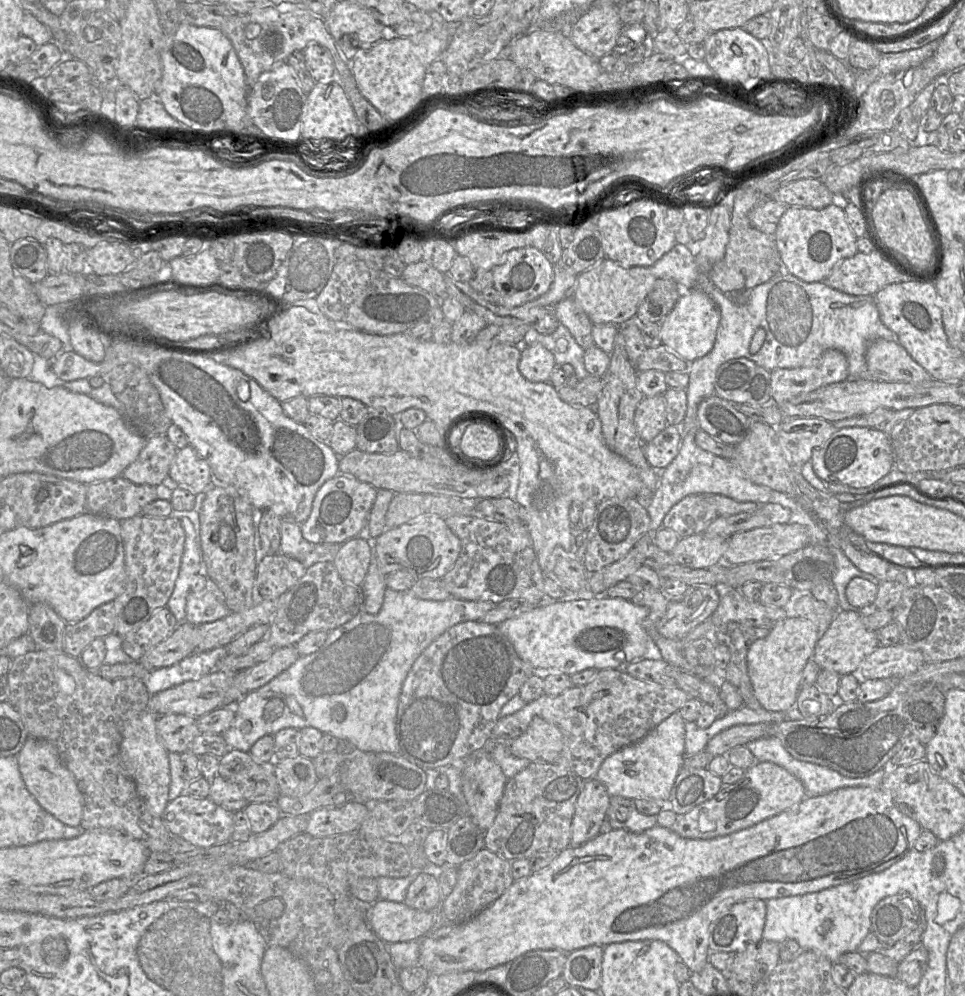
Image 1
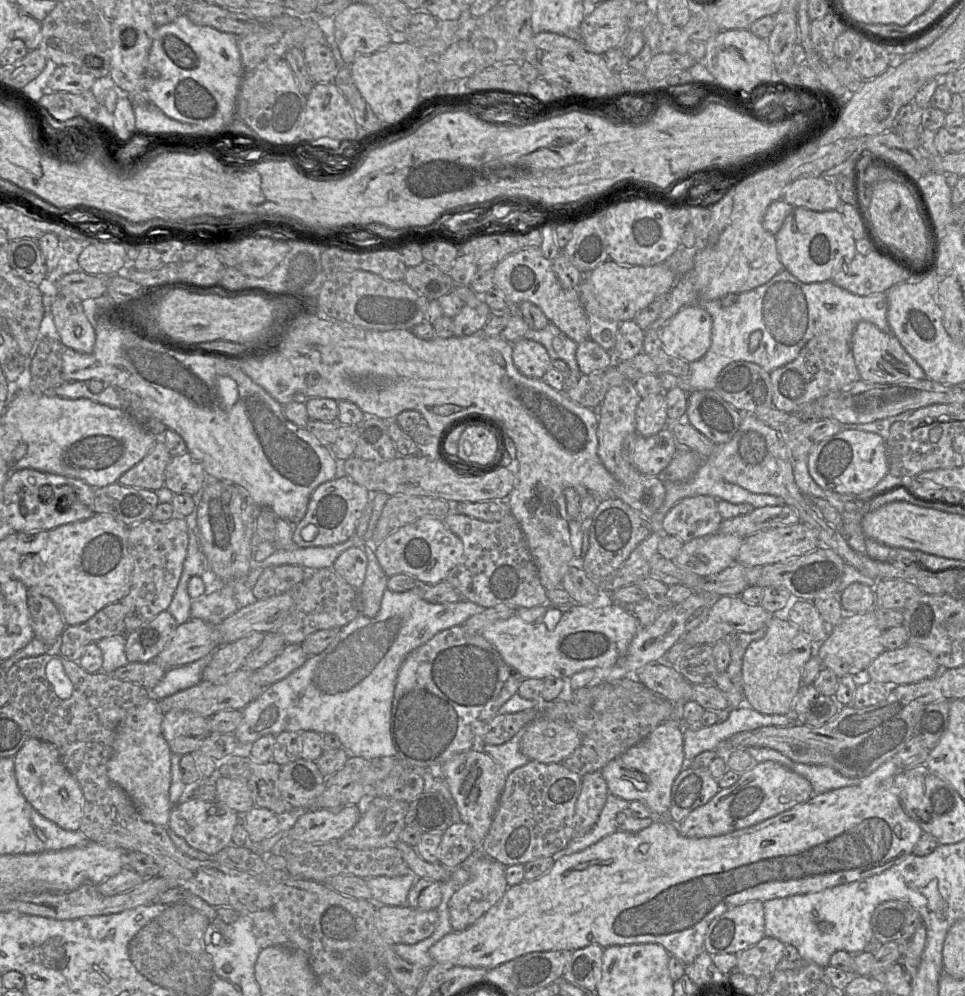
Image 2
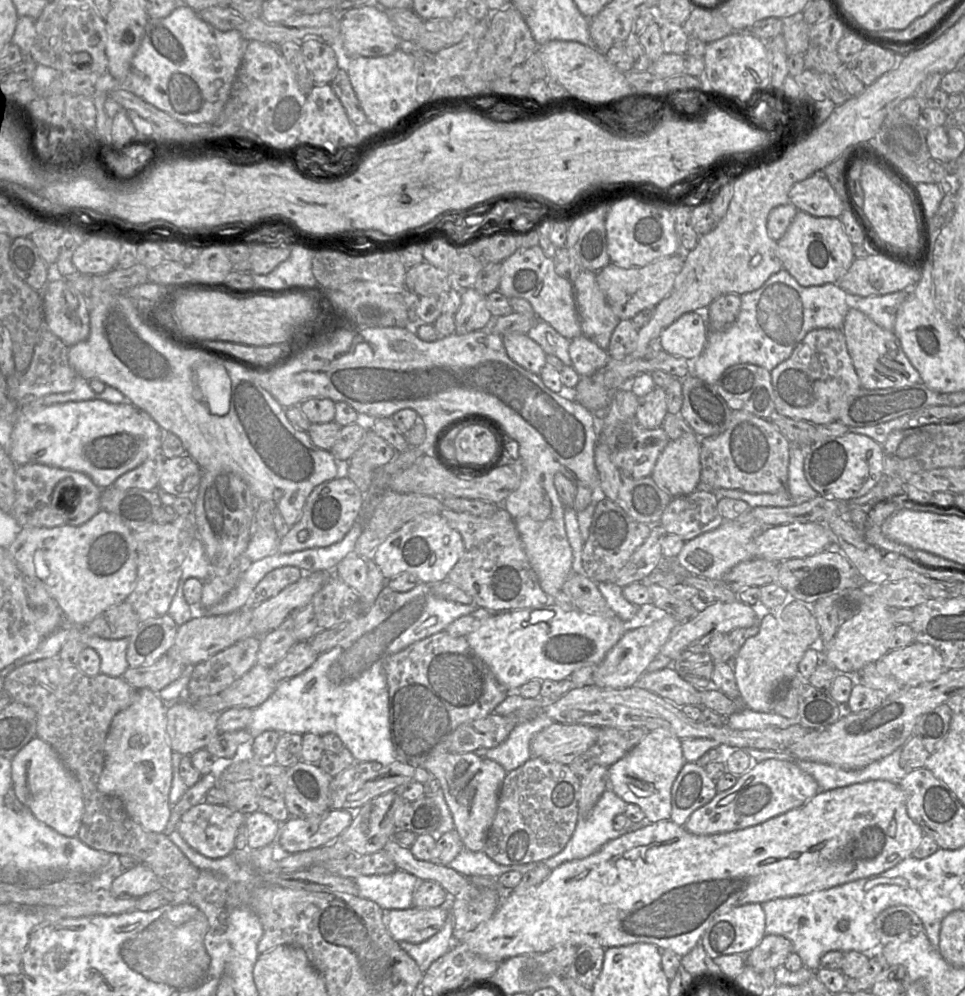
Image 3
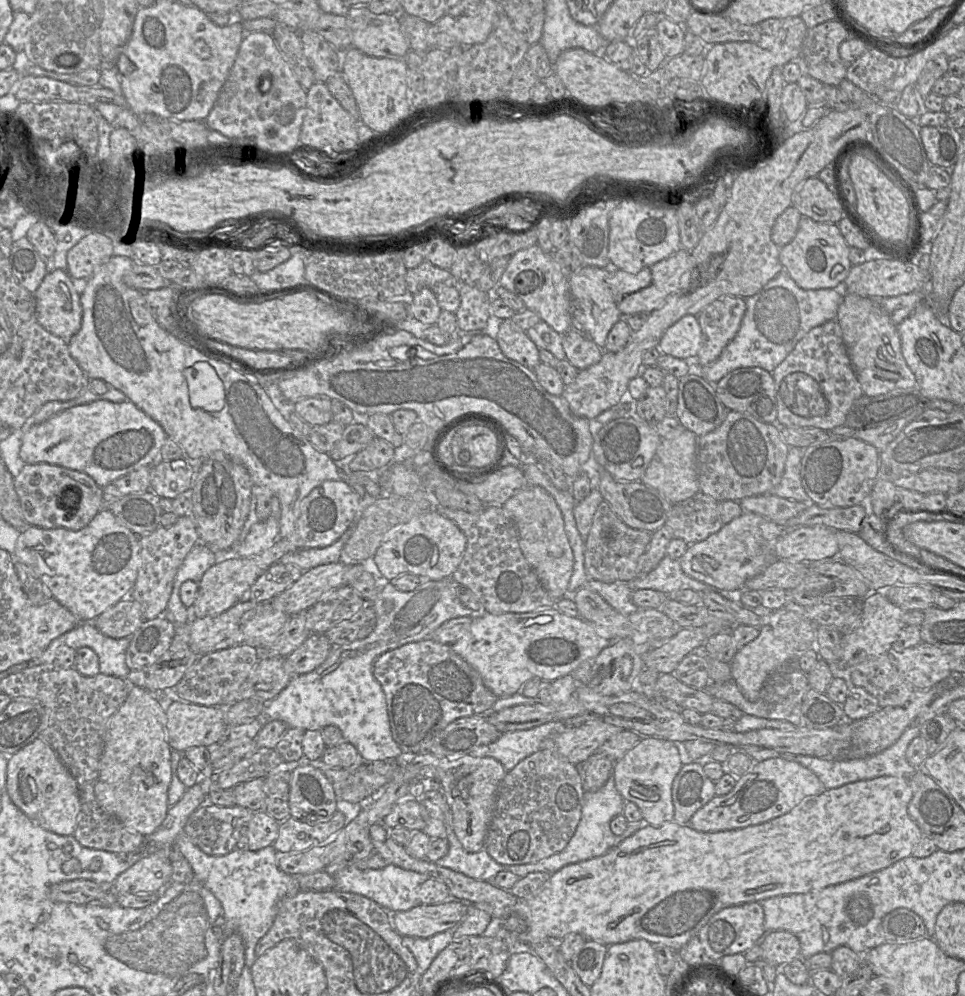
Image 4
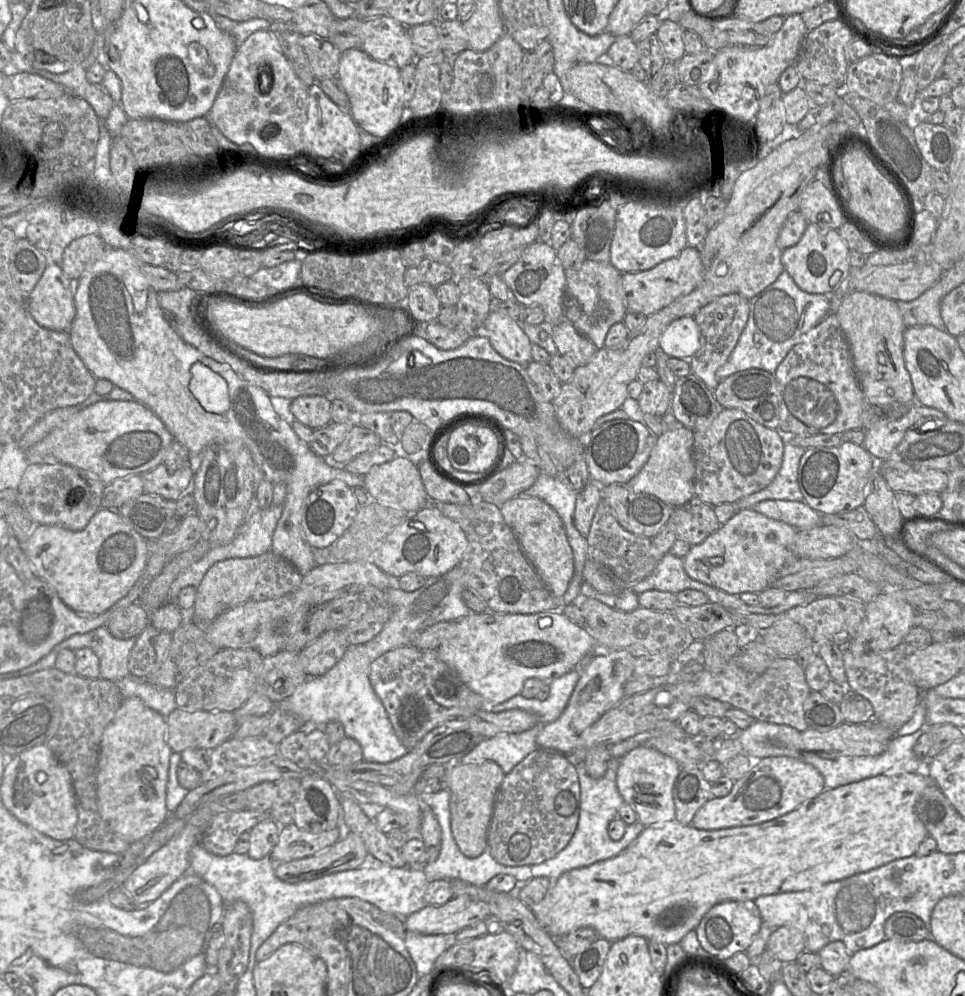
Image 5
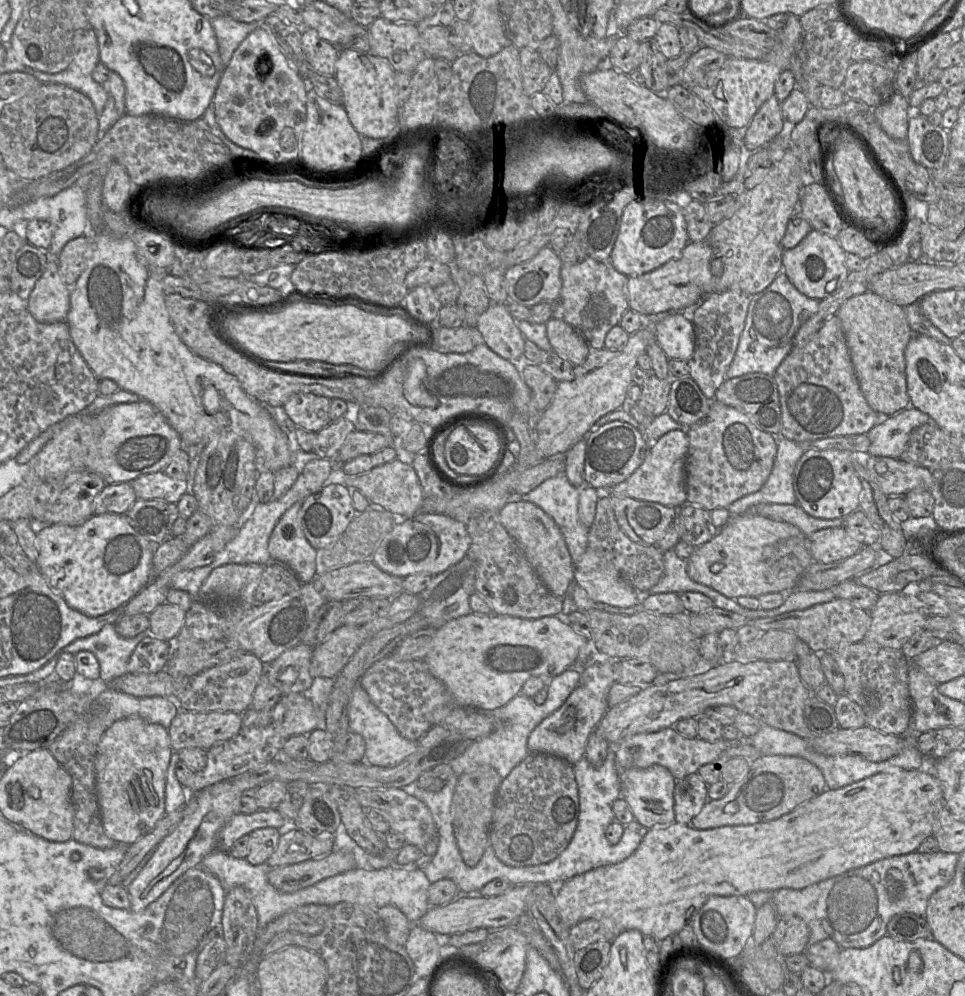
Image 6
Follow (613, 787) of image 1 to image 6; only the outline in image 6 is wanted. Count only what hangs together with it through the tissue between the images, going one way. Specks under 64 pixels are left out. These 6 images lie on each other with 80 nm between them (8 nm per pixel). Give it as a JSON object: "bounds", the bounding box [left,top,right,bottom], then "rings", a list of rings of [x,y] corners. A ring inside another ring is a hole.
{"bounds":[620,765,676,829],"rings":[[[660,765],[646,769],[630,768],[620,775],[621,797],[628,803],[634,819],[648,829],[675,822],[674,788],[676,779],[671,772]]]}

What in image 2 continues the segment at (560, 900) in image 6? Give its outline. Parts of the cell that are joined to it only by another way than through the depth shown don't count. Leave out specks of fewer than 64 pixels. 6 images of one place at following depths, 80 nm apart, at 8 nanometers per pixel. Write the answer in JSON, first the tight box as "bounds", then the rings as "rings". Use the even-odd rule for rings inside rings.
{"bounds":[429,781,923,970],"rings":[[[892,781],[876,787],[846,786],[821,794],[814,794],[806,802],[797,804],[791,809],[758,824],[714,837],[685,837],[681,835],[676,824],[671,821],[655,819],[649,827],[638,832],[618,830],[583,851],[563,856],[556,860],[550,870],[541,877],[531,881],[524,880],[520,884],[508,887],[501,900],[473,925],[463,931],[451,931],[432,945],[429,953],[436,963],[451,963],[457,966],[478,967],[490,970],[532,952],[551,950],[575,951],[589,945],[599,945],[602,948],[607,948],[612,945],[658,943],[664,946],[670,955],[676,956],[687,965],[691,964],[703,951],[704,939],[710,923],[729,909],[749,901],[765,902],[770,899],[796,894],[815,893],[879,874],[902,860],[905,856],[911,854],[922,834],[923,831],[918,823],[903,810]]]}

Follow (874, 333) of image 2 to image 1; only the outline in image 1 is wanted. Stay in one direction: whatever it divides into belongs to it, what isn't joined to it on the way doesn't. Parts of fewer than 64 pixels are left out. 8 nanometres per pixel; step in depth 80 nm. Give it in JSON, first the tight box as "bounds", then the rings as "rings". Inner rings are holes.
{"bounds":[866,339,933,384],"rings":[[[876,339],[866,351],[867,378],[875,381],[926,384],[933,377],[896,341]]]}

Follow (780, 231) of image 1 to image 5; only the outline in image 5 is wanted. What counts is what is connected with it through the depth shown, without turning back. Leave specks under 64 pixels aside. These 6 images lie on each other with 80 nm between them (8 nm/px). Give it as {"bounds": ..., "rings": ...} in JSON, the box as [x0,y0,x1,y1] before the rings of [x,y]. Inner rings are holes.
{"bounds":[781,223,850,295],"rings":[[[808,223],[797,244],[783,249],[781,261],[796,285],[804,292],[811,294],[831,295],[846,279],[850,271],[849,247],[838,230],[823,228]]]}

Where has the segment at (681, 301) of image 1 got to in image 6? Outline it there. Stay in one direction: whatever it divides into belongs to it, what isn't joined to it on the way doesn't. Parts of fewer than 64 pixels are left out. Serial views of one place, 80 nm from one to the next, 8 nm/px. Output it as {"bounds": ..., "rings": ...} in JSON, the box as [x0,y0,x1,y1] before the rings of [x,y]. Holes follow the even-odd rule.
{"bounds":[655,312,695,361],"rings":[[[687,312],[669,313],[655,325],[655,338],[668,359],[688,361],[695,349],[695,333]]]}

